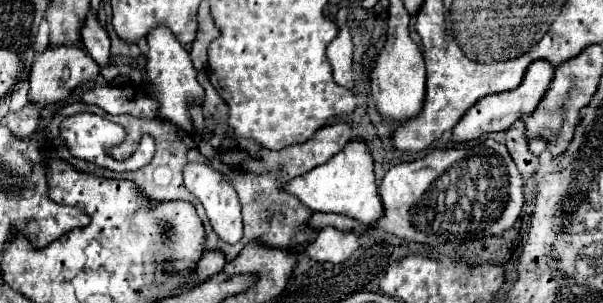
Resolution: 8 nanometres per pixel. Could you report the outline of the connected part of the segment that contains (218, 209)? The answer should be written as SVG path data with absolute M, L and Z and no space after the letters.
M204 163L188 165L184 183L202 201L218 237L226 243L236 243L242 237L242 217L238 195L230 183Z

